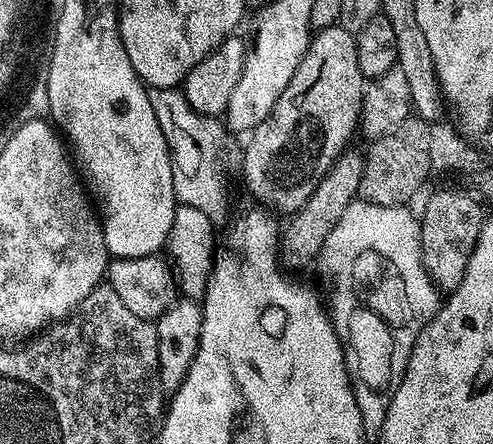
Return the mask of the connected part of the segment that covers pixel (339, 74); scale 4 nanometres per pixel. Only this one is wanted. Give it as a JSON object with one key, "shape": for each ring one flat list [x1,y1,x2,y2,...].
{"shape":[[339,26,320,28,309,39,306,54,298,70,294,70,294,78,290,78,290,84,282,90,278,102,274,102,274,110,270,110,268,117,247,137,248,145,244,148,244,161,240,168,244,171,244,184,257,205,276,214,295,214,299,211,314,194,320,179,345,151,344,143,351,138,352,131,357,131,365,87,366,77,358,66,355,35]]}

